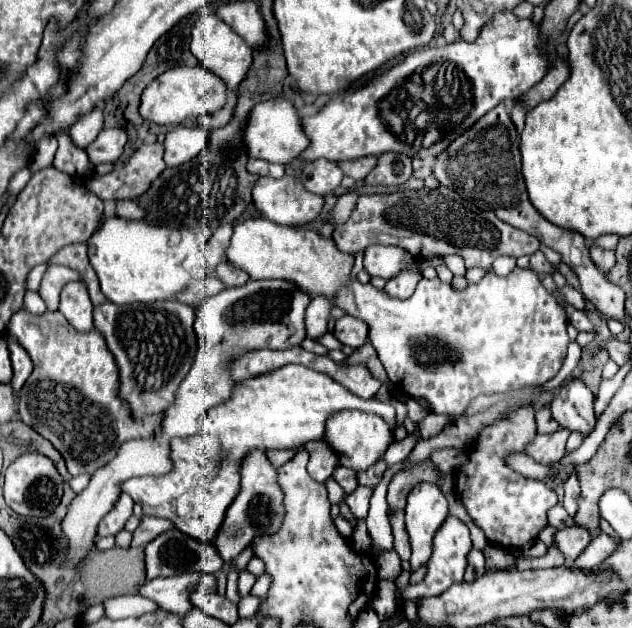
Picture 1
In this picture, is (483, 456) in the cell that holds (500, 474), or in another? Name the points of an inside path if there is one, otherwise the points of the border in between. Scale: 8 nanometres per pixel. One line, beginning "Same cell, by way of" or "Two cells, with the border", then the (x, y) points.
Same cell, by way of (487, 470)

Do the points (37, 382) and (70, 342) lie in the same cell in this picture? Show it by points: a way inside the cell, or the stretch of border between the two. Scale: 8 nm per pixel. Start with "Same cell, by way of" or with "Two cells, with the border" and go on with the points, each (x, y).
Same cell, by way of (47, 365)

